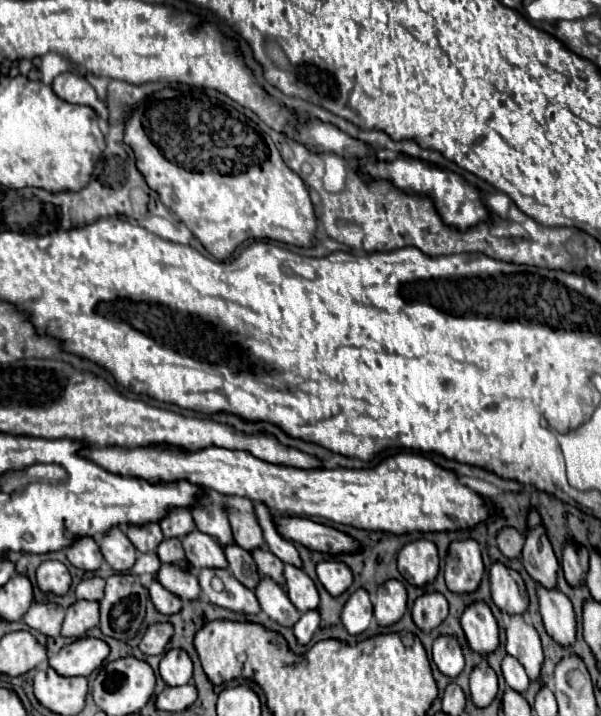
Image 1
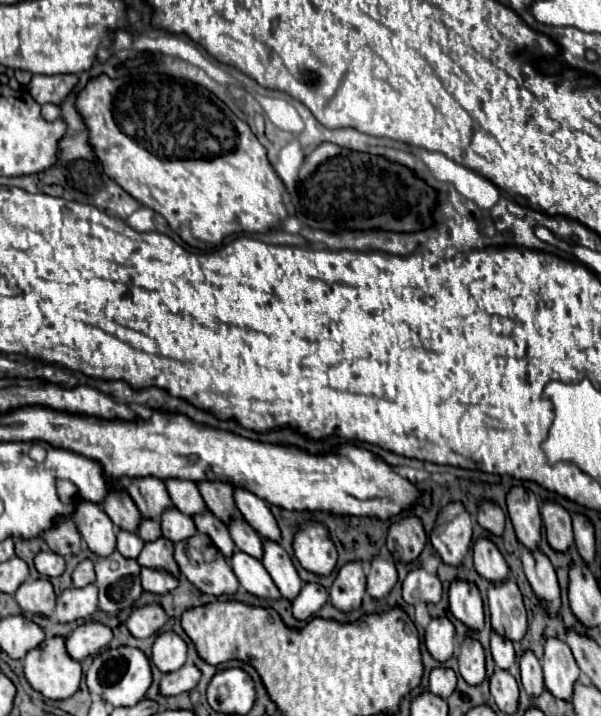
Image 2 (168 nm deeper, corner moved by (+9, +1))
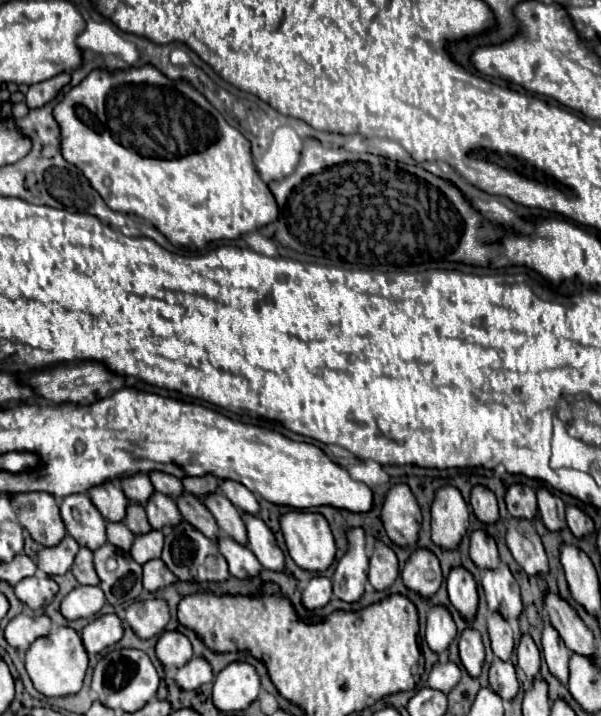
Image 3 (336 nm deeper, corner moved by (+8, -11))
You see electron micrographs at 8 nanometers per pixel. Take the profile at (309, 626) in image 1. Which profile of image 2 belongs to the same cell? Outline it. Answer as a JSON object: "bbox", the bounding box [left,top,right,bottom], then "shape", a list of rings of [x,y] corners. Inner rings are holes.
{"bbox":[293,584,329,620],"shape":[[[305,584],[301,594],[293,600],[293,616],[295,620],[307,620],[311,616],[315,616],[321,606],[327,602],[329,594],[325,588],[317,586],[317,584]]]}

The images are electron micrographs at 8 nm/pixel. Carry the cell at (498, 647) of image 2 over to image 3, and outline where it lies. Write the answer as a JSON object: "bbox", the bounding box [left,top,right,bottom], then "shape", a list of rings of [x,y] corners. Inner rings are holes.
{"bbox":[488,612,514,660],"shape":[[[500,612],[488,614],[488,634],[492,642],[492,650],[500,660],[508,660],[514,650],[514,634],[510,622]]]}

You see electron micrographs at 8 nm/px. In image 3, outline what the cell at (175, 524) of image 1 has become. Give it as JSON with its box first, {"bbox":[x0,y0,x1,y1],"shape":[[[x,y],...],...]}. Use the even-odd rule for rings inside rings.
{"bbox":[120,476,154,504],"shape":[[[126,476],[126,480],[120,480],[120,488],[130,502],[138,504],[144,504],[154,492],[154,486],[150,484],[148,476]]]}

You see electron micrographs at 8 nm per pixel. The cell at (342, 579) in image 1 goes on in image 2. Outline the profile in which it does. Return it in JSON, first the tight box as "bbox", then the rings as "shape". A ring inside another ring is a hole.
{"bbox":[293,524,337,576],"shape":[[[303,524],[295,534],[293,548],[299,564],[313,574],[331,576],[337,566],[337,550],[329,540],[329,532],[323,524]]]}

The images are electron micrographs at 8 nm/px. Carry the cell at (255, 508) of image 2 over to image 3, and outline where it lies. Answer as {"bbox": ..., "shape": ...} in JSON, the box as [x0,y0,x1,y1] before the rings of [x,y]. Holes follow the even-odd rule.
{"bbox":[220,480,260,514],"shape":[[[220,480],[220,490],[242,512],[258,514],[258,508],[260,508],[258,500],[256,500],[256,496],[244,484],[238,484],[236,480]]]}

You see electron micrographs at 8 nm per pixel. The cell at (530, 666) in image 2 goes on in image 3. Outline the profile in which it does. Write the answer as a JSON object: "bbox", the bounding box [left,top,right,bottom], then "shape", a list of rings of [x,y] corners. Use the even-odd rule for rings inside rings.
{"bbox":[516,634,540,682],"shape":[[[522,634],[516,654],[518,654],[518,666],[526,672],[526,682],[532,682],[540,670],[540,650],[534,644],[532,636]]]}

